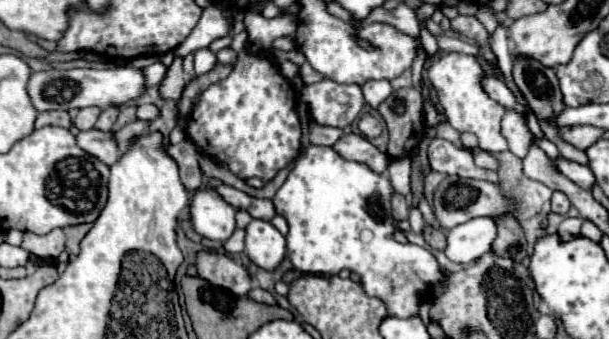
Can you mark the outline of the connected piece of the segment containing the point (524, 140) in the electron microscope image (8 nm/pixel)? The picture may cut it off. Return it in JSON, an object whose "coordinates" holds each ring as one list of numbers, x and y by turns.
{"coordinates":[[506,109,502,117,502,137,508,141,508,149,520,159,526,157,530,145,534,143,534,135,526,123,526,117,512,109]]}

